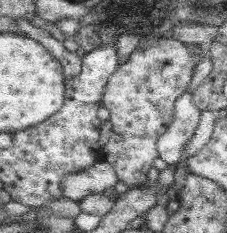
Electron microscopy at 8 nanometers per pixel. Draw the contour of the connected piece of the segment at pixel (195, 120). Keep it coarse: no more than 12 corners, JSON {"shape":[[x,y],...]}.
{"shape":[[194,92],[177,100],[176,116],[159,140],[160,158],[169,165],[200,128],[202,111]]}

